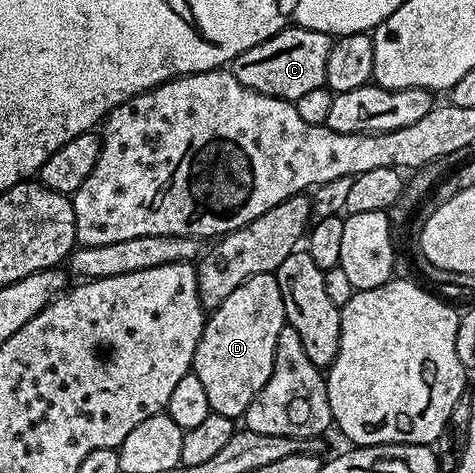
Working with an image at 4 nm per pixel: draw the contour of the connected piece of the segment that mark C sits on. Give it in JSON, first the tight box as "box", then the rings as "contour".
{"box":[232,27,331,102],"contour":[[[291,27],[241,53],[232,63],[232,72],[241,85],[252,91],[296,102],[308,91],[325,86],[331,44],[329,33]]]}

